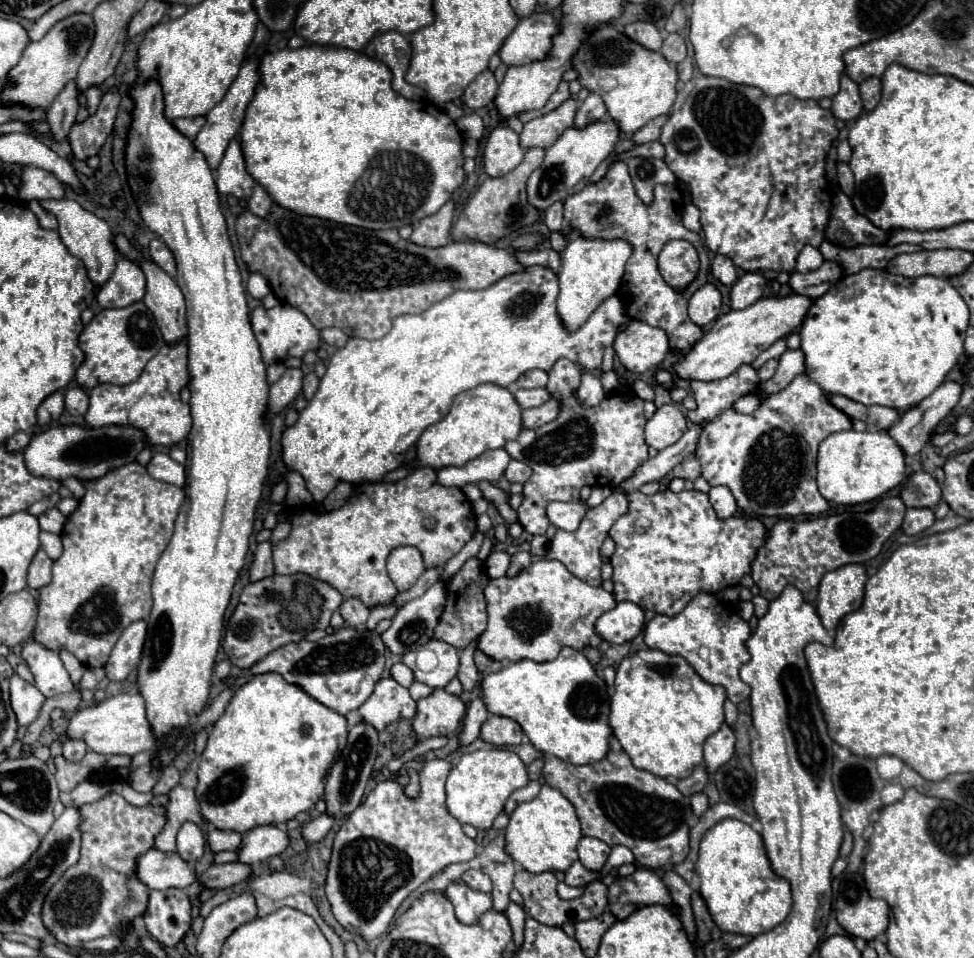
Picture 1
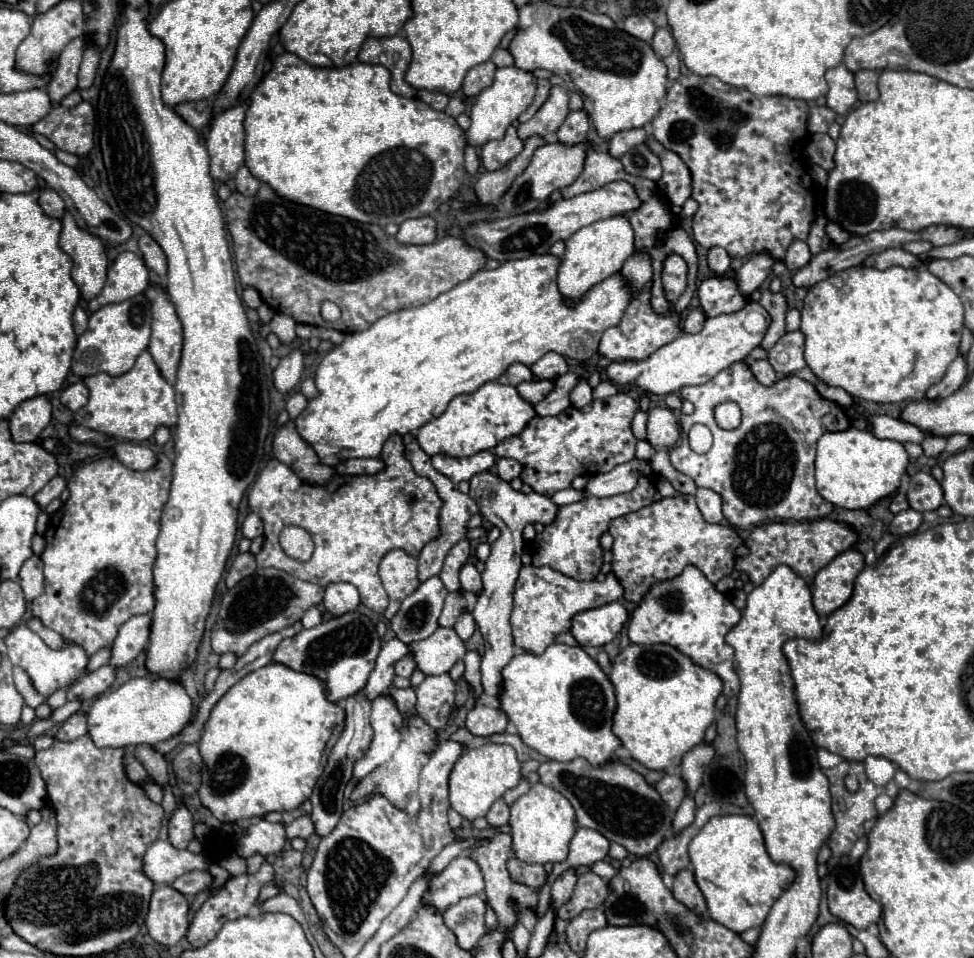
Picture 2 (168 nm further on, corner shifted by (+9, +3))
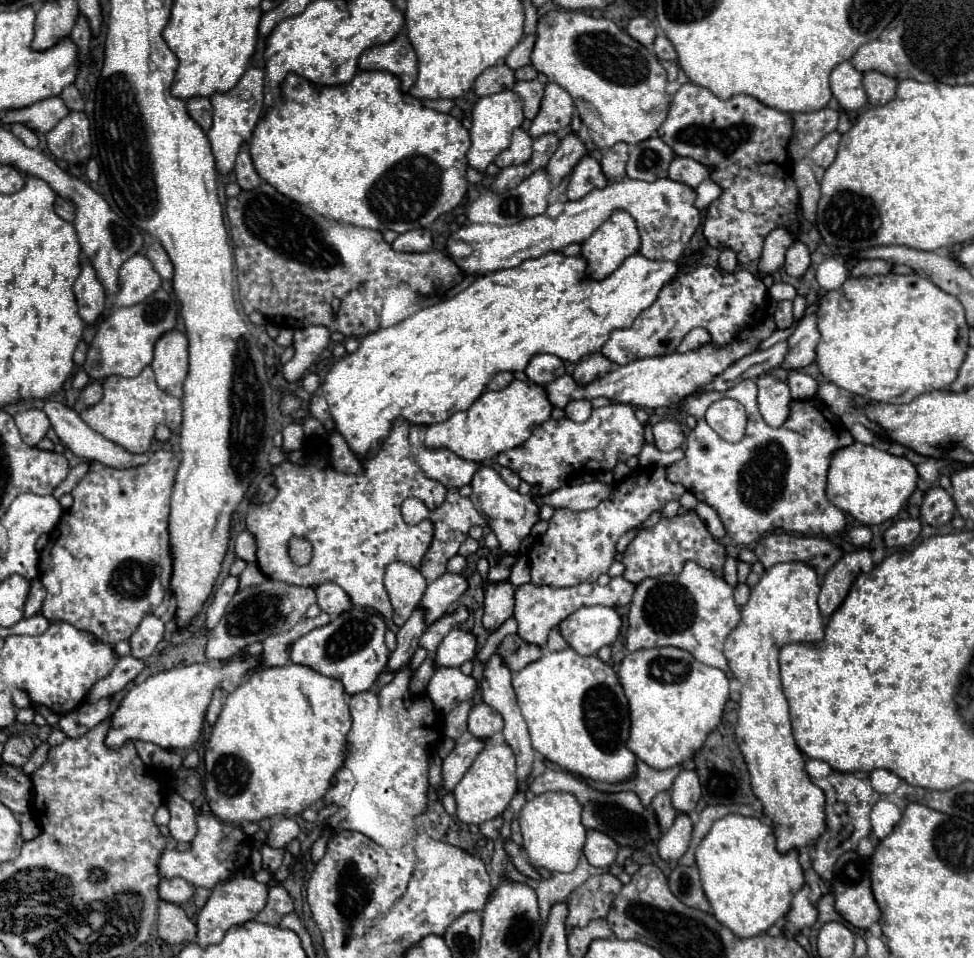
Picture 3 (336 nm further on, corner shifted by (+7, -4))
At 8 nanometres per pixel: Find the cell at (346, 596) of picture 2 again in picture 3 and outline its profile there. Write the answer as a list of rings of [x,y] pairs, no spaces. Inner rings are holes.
[[[322,583],[316,587],[316,597],[318,597],[318,605],[324,613],[328,613],[330,617],[338,617],[342,613],[346,613],[346,609],[352,607],[350,597],[346,595],[346,591],[334,583]]]

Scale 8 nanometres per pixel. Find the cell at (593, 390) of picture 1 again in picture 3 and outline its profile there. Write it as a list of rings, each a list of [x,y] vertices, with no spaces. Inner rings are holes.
[[[578,399],[578,401],[570,401],[570,405],[566,405],[566,415],[572,419],[572,421],[586,421],[592,413],[592,405],[588,399]]]

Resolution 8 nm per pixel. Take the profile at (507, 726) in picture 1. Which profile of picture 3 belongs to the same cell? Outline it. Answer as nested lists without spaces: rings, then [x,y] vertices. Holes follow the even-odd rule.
[[[478,703],[472,707],[468,715],[468,731],[478,739],[490,739],[492,735],[504,729],[504,719],[486,703]]]

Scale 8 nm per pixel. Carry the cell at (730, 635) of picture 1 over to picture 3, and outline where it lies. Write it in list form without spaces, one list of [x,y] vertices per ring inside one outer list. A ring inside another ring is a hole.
[[[688,561],[680,575],[662,575],[644,579],[632,597],[628,613],[626,649],[638,651],[646,647],[678,647],[688,651],[696,661],[718,667],[728,679],[734,673],[722,653],[722,645],[740,621],[740,609],[734,603],[732,587],[712,571]]]

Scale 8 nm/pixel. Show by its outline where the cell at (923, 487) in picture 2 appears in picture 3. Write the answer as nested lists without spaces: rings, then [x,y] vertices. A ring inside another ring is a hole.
[[[932,487],[926,491],[922,507],[920,507],[920,519],[932,527],[940,527],[952,519],[954,513],[954,501],[942,487]]]

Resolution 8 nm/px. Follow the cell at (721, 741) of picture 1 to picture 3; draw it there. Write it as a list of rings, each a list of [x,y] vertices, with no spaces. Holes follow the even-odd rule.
[[[682,769],[680,775],[674,779],[672,785],[672,803],[678,811],[682,813],[690,813],[696,809],[698,799],[700,799],[700,781],[698,781],[698,773],[692,769]]]

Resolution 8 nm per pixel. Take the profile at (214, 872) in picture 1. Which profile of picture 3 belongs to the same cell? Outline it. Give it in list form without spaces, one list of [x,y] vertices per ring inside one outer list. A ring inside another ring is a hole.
[[[162,879],[158,893],[160,893],[160,899],[182,905],[188,901],[188,881],[184,881],[184,879]]]

